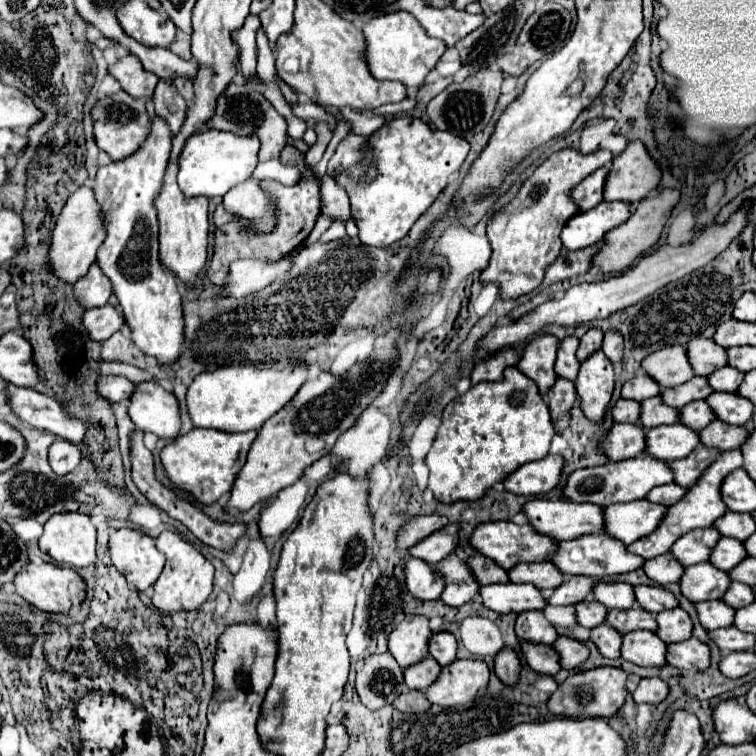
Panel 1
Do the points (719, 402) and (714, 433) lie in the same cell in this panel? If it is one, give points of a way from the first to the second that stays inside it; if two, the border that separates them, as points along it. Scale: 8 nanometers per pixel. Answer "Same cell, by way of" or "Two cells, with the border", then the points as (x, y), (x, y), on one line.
Two cells, with the border (715, 419), (719, 419), (720, 421), (723, 421), (725, 424), (728, 425), (748, 427)

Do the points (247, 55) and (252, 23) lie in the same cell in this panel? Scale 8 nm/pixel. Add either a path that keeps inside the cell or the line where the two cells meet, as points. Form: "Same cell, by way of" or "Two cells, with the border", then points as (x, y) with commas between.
Same cell, by way of (248, 38)

